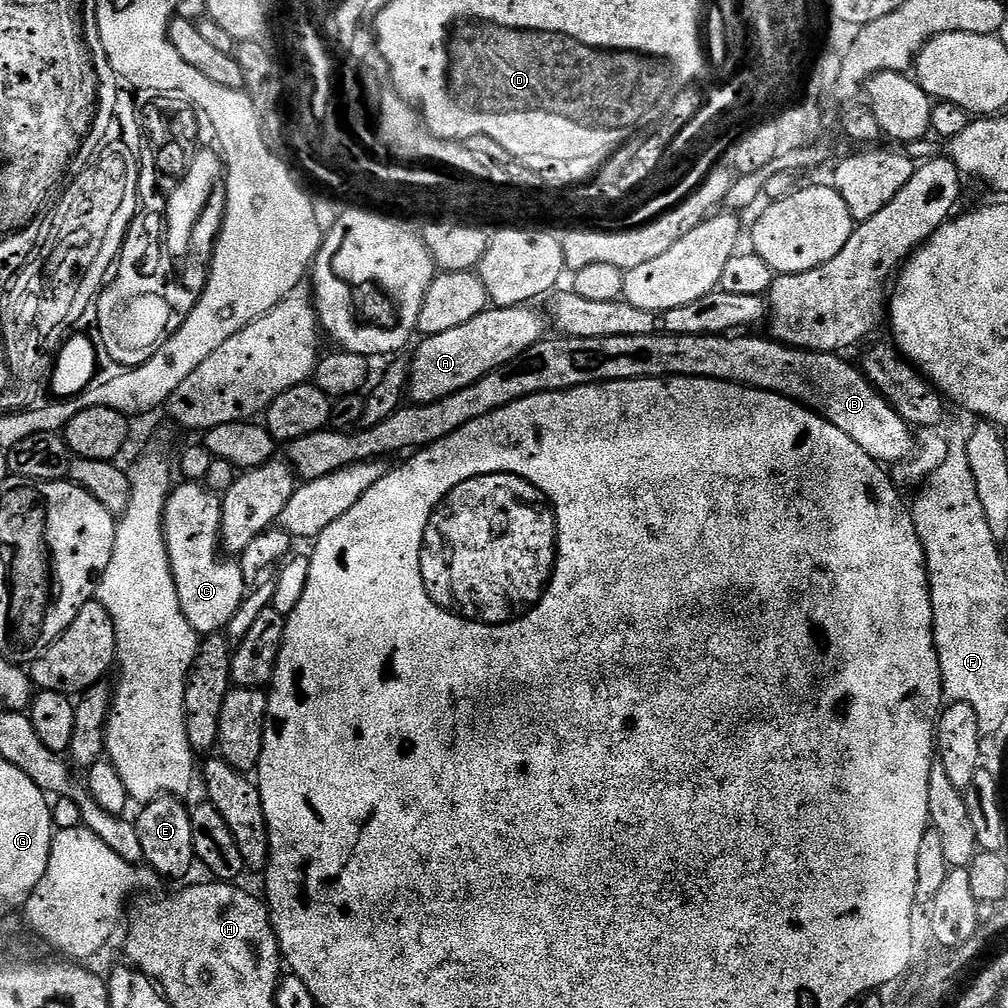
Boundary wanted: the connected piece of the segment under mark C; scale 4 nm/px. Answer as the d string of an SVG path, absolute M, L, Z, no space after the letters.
M177 483L168 495L164 511L164 537L182 614L186 614L186 622L190 622L196 635L203 638L223 633L227 629L234 614L238 614L238 606L242 606L246 585L244 571L240 569L239 563L222 554L221 497L203 483L181 483Z

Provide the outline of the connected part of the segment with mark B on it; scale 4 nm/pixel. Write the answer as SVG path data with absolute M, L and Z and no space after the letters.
M736 334L731 338L728 336L623 336L622 338L556 338L560 340L551 340L545 338L536 344L533 348L527 348L524 353L511 360L509 364L504 364L501 368L490 370L490 374L486 374L482 378L478 378L478 382L474 382L470 386L466 386L462 390L458 390L454 394L450 394L446 398L442 398L433 404L413 404L400 407L394 414L390 414L390 418L386 418L386 422L378 422L378 426L370 426L369 428L361 427L359 430L325 430L323 432L315 432L309 436L303 436L297 440L291 441L287 445L288 456L293 469L305 481L317 480L318 478L326 478L326 474L334 474L338 470L342 470L346 466L354 466L355 464L366 464L370 460L379 460L381 458L389 458L395 452L407 453L409 450L419 450L429 448L432 444L437 444L442 438L446 438L450 434L454 434L458 430L462 430L462 426L466 426L470 422L474 422L478 418L482 418L486 414L490 414L494 410L498 410L502 406L510 406L514 402L518 402L527 396L534 394L542 394L543 392L564 392L568 388L581 388L587 384L605 384L606 382L618 382L619 380L662 380L665 378L695 378L698 380L722 380L726 384L742 384L746 388L760 388L763 392L776 392L780 396L784 396L788 400L799 401L799 403L813 409L822 409L822 415L834 426L838 426L838 430L842 430L842 434L847 434L849 438L854 438L854 442L858 442L858 446L862 450L866 450L866 454L870 454L870 458L874 458L881 466L899 466L912 459L917 447L918 440L914 435L914 429L911 424L907 424L895 410L890 406L890 402L886 402L886 398L882 398L882 394L877 388L865 378L863 371L859 367L856 368L848 360L843 360L843 355L835 352L809 352L799 348L790 348L786 344L781 344L779 340L765 338L760 336L752 336L756 334Z

